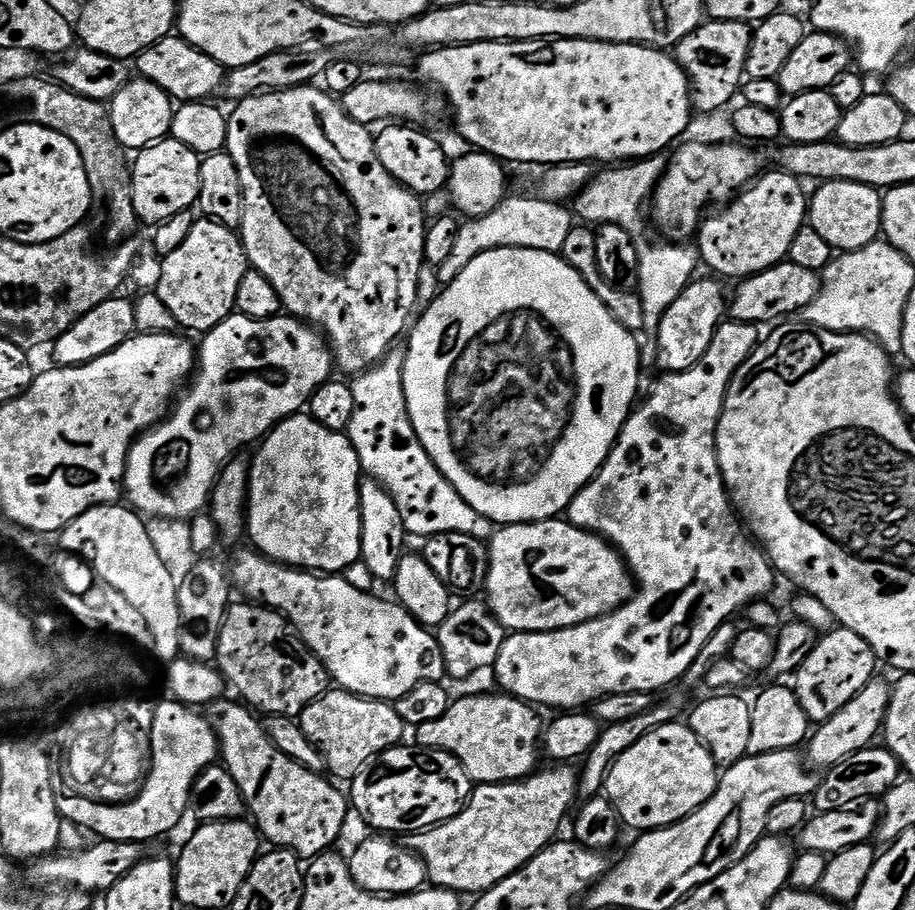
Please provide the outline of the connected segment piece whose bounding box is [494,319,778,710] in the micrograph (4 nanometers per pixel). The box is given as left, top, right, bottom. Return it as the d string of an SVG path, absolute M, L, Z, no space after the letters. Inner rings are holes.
M729 319L721 323L714 334L714 342L710 342L710 350L706 350L704 357L690 370L661 375L656 380L654 392L628 417L624 429L620 432L620 437L616 439L616 444L608 455L608 460L600 467L600 473L570 502L566 519L569 524L604 537L624 557L628 570L634 577L635 591L622 607L615 608L610 615L599 616L596 620L587 620L586 623L573 628L563 628L553 632L513 632L505 635L502 650L498 650L494 673L496 672L496 680L504 687L501 689L507 695L517 696L519 700L526 700L533 706L545 704L548 708L560 708L556 710L580 710L610 694L626 694L627 692L656 694L659 688L664 688L675 680L683 681L687 677L694 658L698 658L702 646L710 642L710 634L714 634L718 626L729 623L733 619L732 615L739 608L740 611L747 609L748 605L755 604L756 601L763 600L769 595L767 592L771 590L772 583L778 580L778 573L763 547L749 535L736 509L732 507L730 493L724 487L724 475L720 472L720 463L716 453L716 431L732 375L744 365L746 358L750 358L757 344L761 343L760 332L761 329L757 325L747 324L741 320Z

